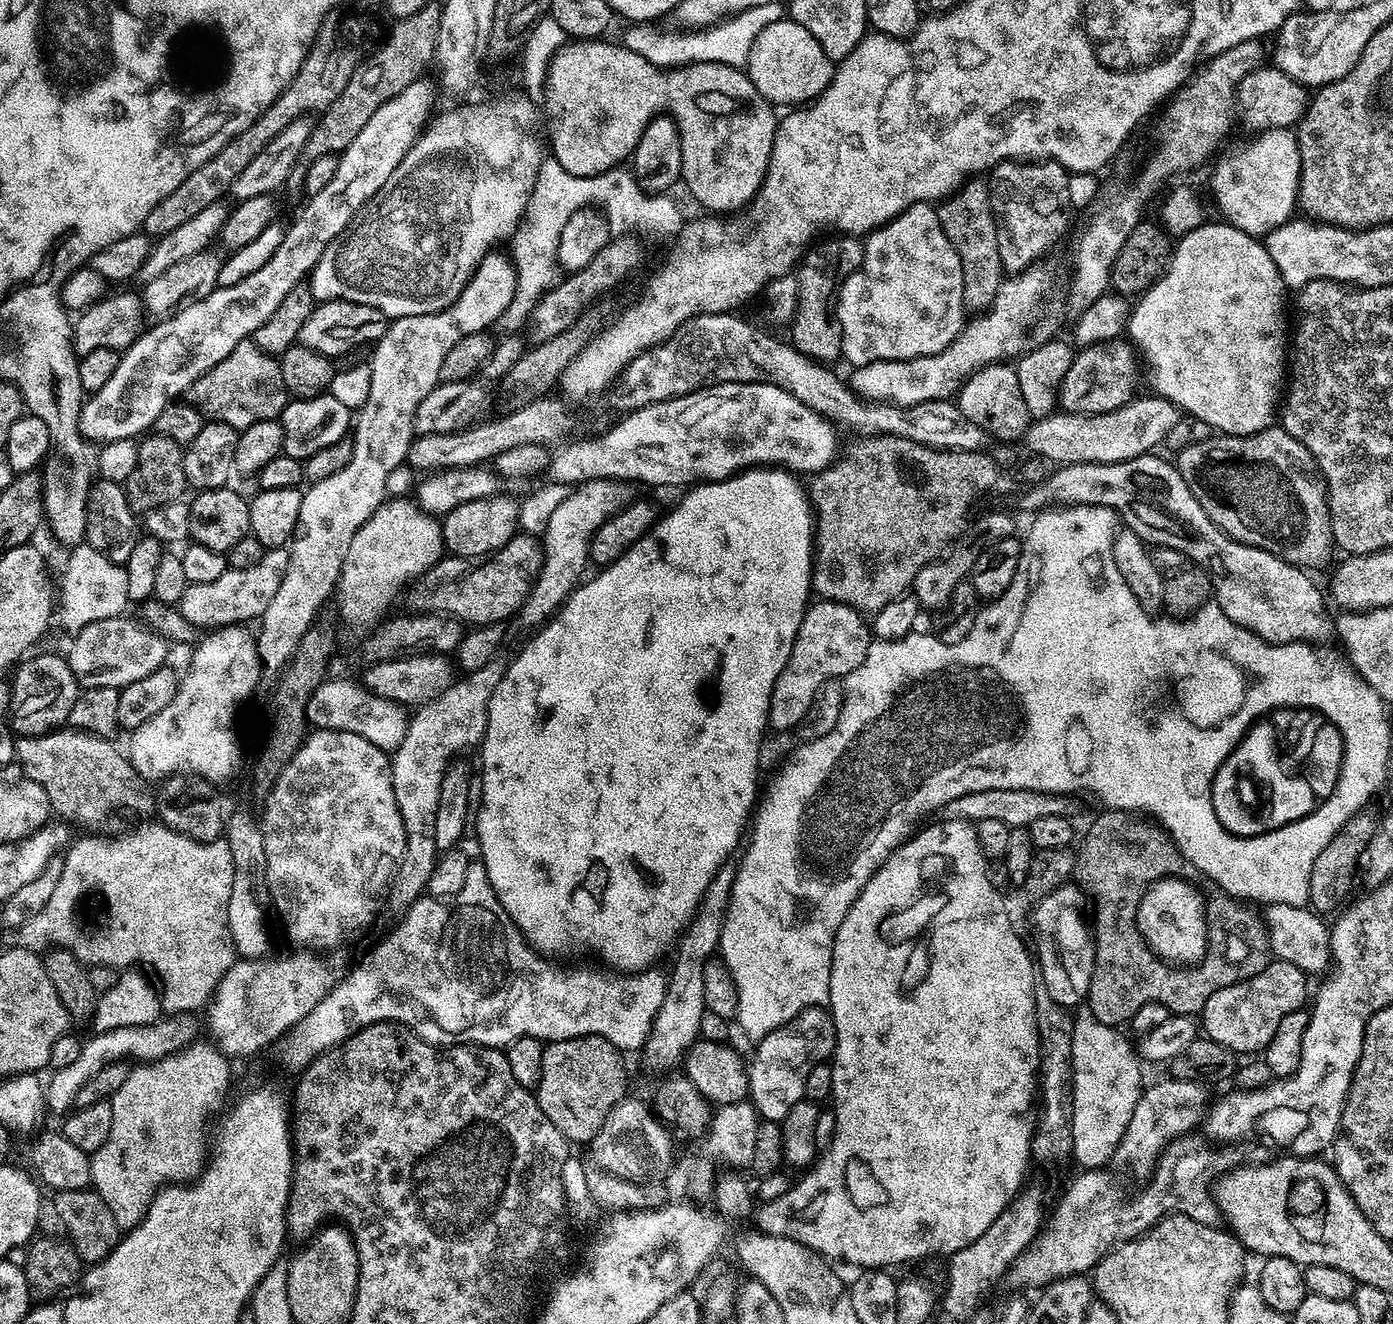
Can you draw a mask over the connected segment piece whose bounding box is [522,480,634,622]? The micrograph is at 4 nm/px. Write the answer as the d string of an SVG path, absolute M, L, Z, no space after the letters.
M588 480L585 484L575 485L555 507L542 533L544 561L532 584L532 592L523 604L522 616L528 620L547 621L576 591L585 575L584 567L590 564L588 551L592 536L602 522L632 503L634 493L628 488L631 487L627 483L618 480Z

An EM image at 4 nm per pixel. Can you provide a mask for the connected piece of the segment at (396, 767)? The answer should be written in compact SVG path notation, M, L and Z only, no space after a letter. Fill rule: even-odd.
M493 662L461 675L461 680L460 677L453 679L446 694L440 694L428 704L419 705L411 713L406 738L402 738L396 751L391 753L394 798L406 830L404 858L392 884L392 895L401 906L411 904L427 891L438 855L434 842L434 818L438 815L444 771L454 758L464 754L467 748L475 749L483 741L490 698L498 682L502 682L504 670L503 663Z

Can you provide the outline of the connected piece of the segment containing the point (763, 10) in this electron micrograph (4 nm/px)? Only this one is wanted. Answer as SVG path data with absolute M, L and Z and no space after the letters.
M776 2L766 6L754 6L750 10L742 10L735 16L729 16L705 30L682 30L678 36L667 36L664 32L652 32L648 26L632 26L622 37L624 47L642 54L642 58L659 68L680 68L683 64L701 64L714 62L728 64L732 68L743 69L748 63L751 44L762 29L770 23L782 19L782 8Z

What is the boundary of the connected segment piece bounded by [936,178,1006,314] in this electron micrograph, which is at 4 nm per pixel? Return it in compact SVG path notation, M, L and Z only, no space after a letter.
M969 178L936 208L938 222L942 226L946 238L950 238L950 246L954 246L954 250L958 254L958 262L962 262L962 298L965 309L972 314L980 314L991 308L996 300L998 290L1006 279L1002 258L998 254L996 220L992 217L992 208L988 204L989 202L990 194L987 183L980 178Z

